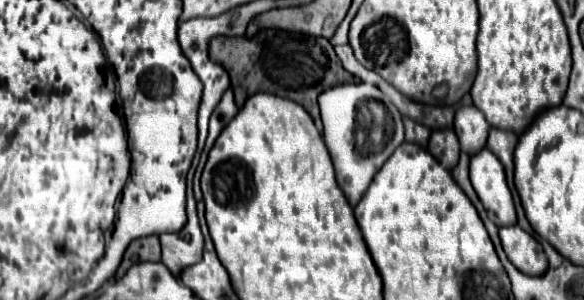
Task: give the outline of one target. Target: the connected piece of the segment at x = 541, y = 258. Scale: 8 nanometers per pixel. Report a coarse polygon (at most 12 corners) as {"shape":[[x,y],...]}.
{"shape":[[519,226],[499,230],[507,258],[519,272],[541,276],[541,244]]}

